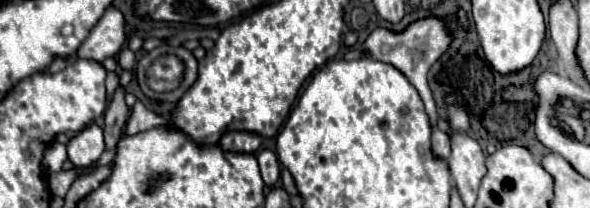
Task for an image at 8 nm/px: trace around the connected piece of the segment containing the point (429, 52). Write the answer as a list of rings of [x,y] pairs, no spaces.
[[[427,16],[427,18],[411,22],[401,32],[393,32],[393,30],[387,30],[387,28],[375,28],[367,36],[367,40],[363,42],[363,52],[369,58],[393,64],[395,68],[399,68],[409,78],[409,82],[417,88],[419,96],[425,102],[425,110],[429,114],[431,126],[437,128],[437,108],[435,108],[435,102],[433,102],[433,96],[431,96],[431,90],[429,90],[429,84],[427,84],[427,72],[429,72],[431,64],[437,62],[443,52],[447,52],[451,42],[453,42],[453,34],[447,30],[445,20],[437,18],[437,16]]]

